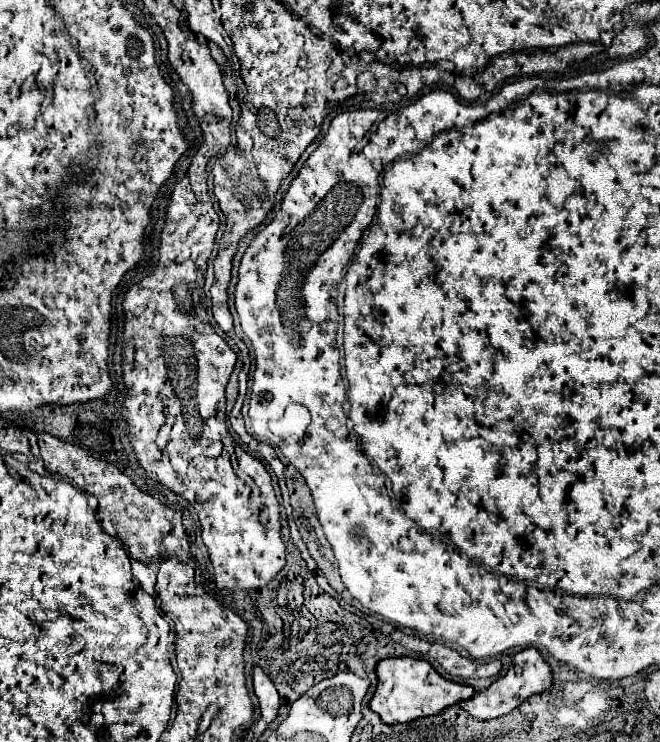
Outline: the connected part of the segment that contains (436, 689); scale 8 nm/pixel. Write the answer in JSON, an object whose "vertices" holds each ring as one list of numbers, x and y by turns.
{"vertices":[[405,656,381,660,377,664,377,676,379,684,369,702,369,708,377,712,385,724,403,724,425,716,435,716,437,712,443,712,453,704,469,700,475,694,471,686,457,684,439,676,427,660,415,660]]}

